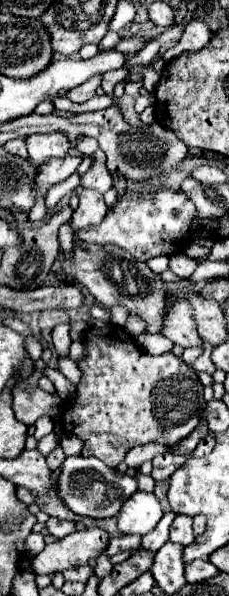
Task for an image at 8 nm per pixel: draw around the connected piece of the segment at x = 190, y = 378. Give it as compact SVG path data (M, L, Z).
M113 323L87 329L87 333L83 335L83 345L87 353L83 359L77 361L77 367L83 373L81 381L77 383L77 399L67 405L61 417L63 427L85 441L81 453L83 457L97 457L105 465L117 467L121 459L125 459L127 451L135 445L161 443L169 447L187 437L191 429L195 429L205 409L203 385L197 373L181 357L173 353L163 353L159 357L139 353L137 343L133 339L121 339L119 327Z

